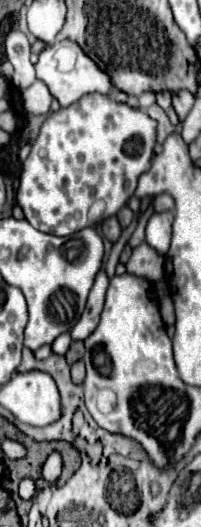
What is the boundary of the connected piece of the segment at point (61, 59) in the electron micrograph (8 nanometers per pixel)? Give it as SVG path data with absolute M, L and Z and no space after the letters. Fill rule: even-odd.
M69 40L57 41L46 49L46 53L40 53L40 59L36 63L36 77L48 85L52 97L58 99L60 107L70 107L88 93L108 95L110 99L116 99L116 103L130 101L130 95L116 91L116 87L112 87L112 79L108 79L108 73L100 71L100 67L96 67L96 63L92 63L92 59L84 55L82 47Z

